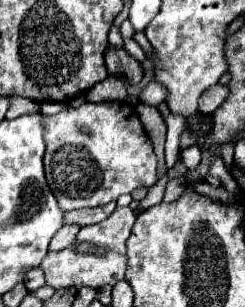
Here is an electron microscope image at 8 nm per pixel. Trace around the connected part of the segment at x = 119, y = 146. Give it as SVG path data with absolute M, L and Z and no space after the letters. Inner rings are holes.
M121 101L83 103L77 109L65 109L53 117L43 117L45 123L45 177L63 211L99 207L117 201L119 195L131 193L137 187L153 187L159 179L157 157L153 143L147 137L133 105Z

